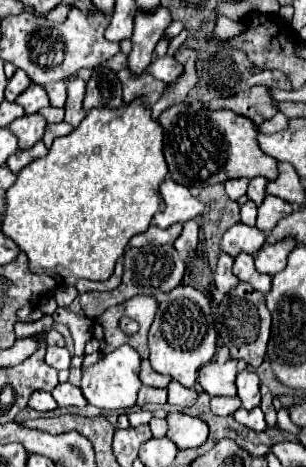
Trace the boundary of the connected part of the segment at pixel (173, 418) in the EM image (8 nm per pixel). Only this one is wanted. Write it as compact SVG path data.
M169 413L167 415L167 423L169 423L167 437L179 449L201 447L207 441L209 427L199 417L191 417L191 415L185 415L185 413Z

